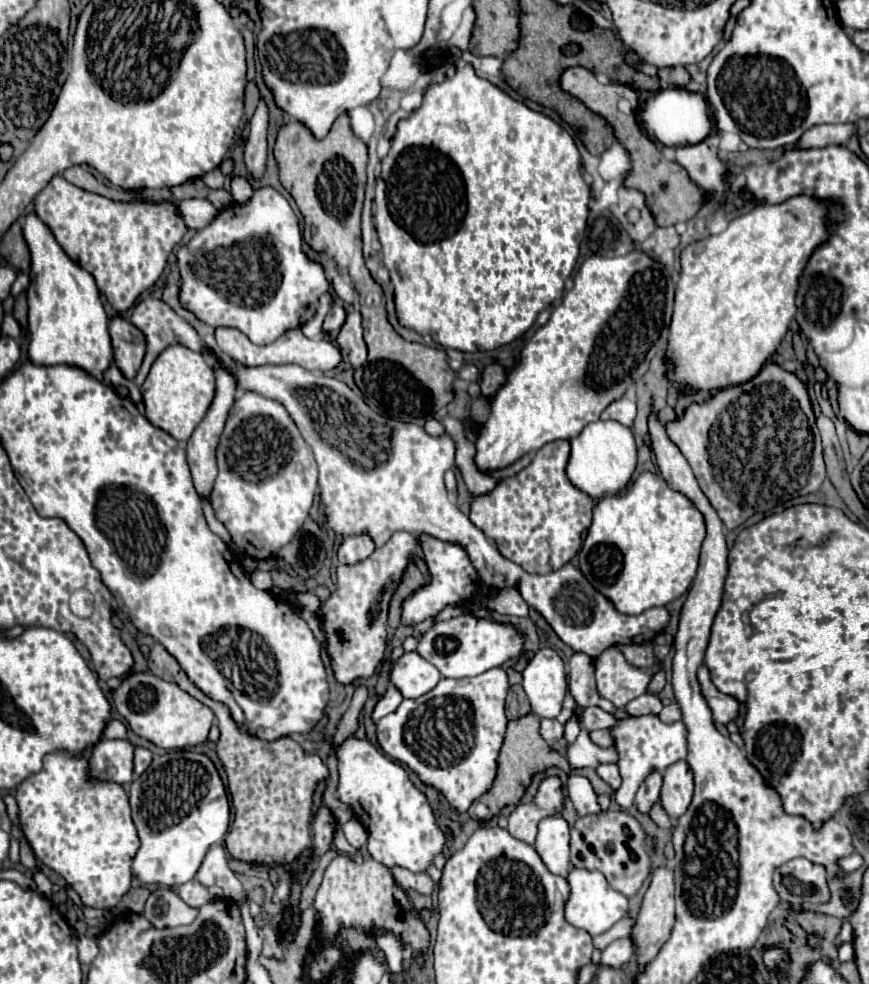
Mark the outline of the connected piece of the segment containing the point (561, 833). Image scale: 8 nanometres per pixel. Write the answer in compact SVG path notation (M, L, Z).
M548 815L538 823L534 849L544 865L554 873L566 877L570 871L570 827L562 815Z

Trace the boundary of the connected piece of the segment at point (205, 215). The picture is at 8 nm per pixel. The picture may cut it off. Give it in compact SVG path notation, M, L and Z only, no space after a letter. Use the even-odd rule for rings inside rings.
M186 199L178 203L178 209L190 229L206 227L220 211L206 199Z

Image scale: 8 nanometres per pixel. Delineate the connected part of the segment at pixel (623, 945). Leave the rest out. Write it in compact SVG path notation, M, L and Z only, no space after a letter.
M616 939L614 943L610 943L604 951L602 951L602 959L600 965L608 965L608 967L622 967L624 963L630 961L630 957L634 955L634 947L630 939Z

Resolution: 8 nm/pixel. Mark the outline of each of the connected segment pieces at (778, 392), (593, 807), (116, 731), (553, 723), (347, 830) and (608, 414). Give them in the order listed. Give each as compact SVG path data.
M766 363L748 383L722 389L704 403L692 403L684 417L666 423L666 435L686 457L728 531L754 513L818 491L826 479L808 391L794 373L782 371L776 363Z
M570 775L566 787L568 787L568 795L576 807L578 817L584 817L590 813L600 813L596 793L594 793L593 787L590 787L588 779L584 779L580 775Z
M112 719L112 721L106 725L106 731L104 731L102 739L126 739L126 727L124 727L120 721Z
M540 719L542 727L540 727L540 733L542 737L548 741L548 743L554 743L558 739L562 739L564 735L564 725L560 725L556 719Z
M350 819L348 823L344 823L344 825L342 825L342 831L344 831L346 841L348 841L352 847L356 847L356 849L360 849L360 847L366 843L366 839L368 839L364 827L362 827L356 819Z
M626 397L610 403L610 407L606 407L606 411L602 411L602 415L600 415L600 419L614 419L626 427L632 425L634 417L636 417L636 403Z

